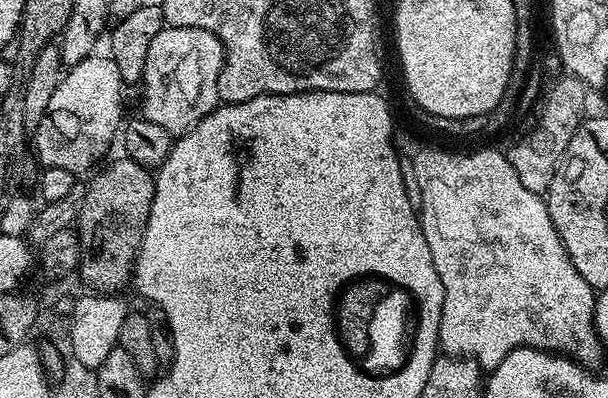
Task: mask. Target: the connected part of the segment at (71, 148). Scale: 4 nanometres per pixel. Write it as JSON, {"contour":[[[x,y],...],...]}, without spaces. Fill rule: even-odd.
{"contour":[[[92,53],[84,57],[81,62],[77,65],[73,65],[72,67],[66,68],[65,74],[61,82],[57,85],[57,89],[53,93],[52,99],[49,101],[49,105],[47,106],[47,111],[41,117],[41,121],[39,122],[39,126],[34,128],[33,131],[33,151],[35,147],[35,155],[40,159],[40,164],[43,167],[69,167],[72,169],[80,169],[79,167],[91,167],[95,162],[98,161],[99,158],[102,157],[103,154],[106,153],[107,150],[111,147],[111,142],[116,142],[117,132],[120,130],[121,122],[119,123],[119,118],[123,115],[123,90],[125,90],[125,84],[123,82],[123,78],[121,77],[121,73],[117,73],[117,65],[111,60],[110,54],[103,53],[103,55],[99,55],[100,53]]]}

